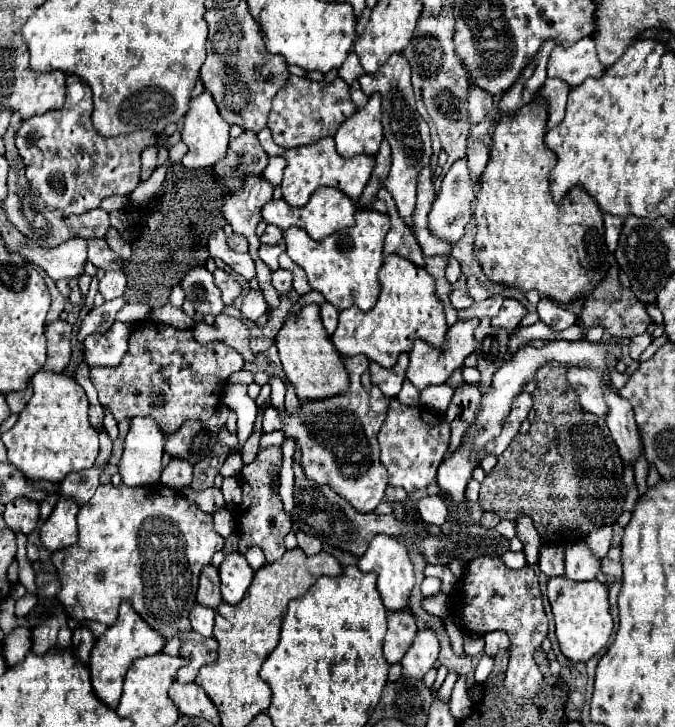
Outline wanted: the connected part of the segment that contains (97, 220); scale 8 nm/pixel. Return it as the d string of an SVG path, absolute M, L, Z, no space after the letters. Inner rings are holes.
M94 209L94 211L86 211L86 215L70 215L70 229L78 235L78 237L104 237L104 233L110 227L108 221L108 213L104 209Z

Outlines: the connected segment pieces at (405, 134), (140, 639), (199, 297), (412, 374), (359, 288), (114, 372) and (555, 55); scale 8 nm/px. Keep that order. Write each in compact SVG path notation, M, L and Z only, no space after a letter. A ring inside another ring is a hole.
M394 53L376 73L362 75L360 87L364 93L380 93L382 95L382 125L384 125L384 139L392 147L392 169L384 183L384 187L394 195L398 213L402 219L412 227L412 211L416 203L416 177L424 165L430 163L432 145L430 145L430 131L428 123L416 111L412 81L410 81L410 65L402 53Z
M128 601L122 603L116 623L110 625L108 631L96 639L92 655L90 655L88 667L92 675L92 689L98 695L98 699L102 699L108 707L116 709L122 695L124 675L128 673L132 663L140 657L160 653L164 645L166 645L166 639L162 639L162 635L158 635L152 627L148 627L148 623L134 611L134 607Z
M190 267L180 281L180 287L184 289L186 299L192 301L198 319L202 319L208 313L222 313L224 303L220 299L220 291L214 285L212 273L206 267Z
M468 319L468 321L456 321L448 333L446 333L446 341L442 347L432 347L430 343L416 339L414 341L414 349L410 351L410 365L406 371L406 377L414 383L416 389L424 389L428 385L442 385L446 383L446 379L452 375L452 371L456 367L462 367L464 359L474 353L476 349L476 341L474 341L474 329L478 327L480 319Z
M358 209L354 213L354 219L356 225L340 229L322 241L310 239L310 235L306 235L306 231L300 227L290 227L284 231L286 253L290 259L306 271L310 287L322 293L326 301L332 303L338 311L352 305L360 307L362 311L370 311L380 295L378 273L384 261L382 245L390 229L390 219L388 215L374 209Z
M146 323L146 325L140 325L138 329L134 329L134 333L132 333L132 337L130 337L130 349L128 349L128 353L124 355L122 363L120 363L118 367L114 367L114 369L98 369L98 367L96 367L96 369L90 369L90 379L92 379L94 387L98 389L98 399L100 399L100 403L106 405L106 407L110 407L112 415L116 417L116 421L122 421L122 419L126 419L126 417L132 419L132 417L136 417L136 415L150 415L150 417L154 417L154 421L162 427L162 431L174 433L186 419L208 419L208 417L212 415L214 407L218 407L218 403L220 403L220 395L222 395L222 389L224 389L224 385L226 385L226 379L228 379L234 371L240 371L242 365L244 365L244 359L240 357L240 353L236 353L236 349L232 349L232 347L226 345L224 341L212 341L212 343L204 343L204 345L202 345L202 343L198 343L198 341L194 339L194 335L190 333L190 329L178 331L178 329L170 327L170 325Z
M584 37L570 47L556 45L548 61L548 77L558 77L570 87L584 83L588 77L600 77L604 65L596 55L592 37Z

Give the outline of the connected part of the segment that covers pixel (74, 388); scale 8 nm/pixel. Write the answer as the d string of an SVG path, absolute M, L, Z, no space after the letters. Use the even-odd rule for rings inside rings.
M38 371L32 377L32 397L12 429L2 433L8 461L30 479L60 483L68 473L94 465L98 457L98 433L88 421L88 397L68 373Z

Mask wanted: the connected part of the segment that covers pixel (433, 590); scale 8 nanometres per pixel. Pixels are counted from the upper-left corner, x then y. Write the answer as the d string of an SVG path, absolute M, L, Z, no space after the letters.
M426 577L424 581L422 581L422 593L426 595L426 597L434 597L434 595L438 595L442 591L442 581L438 579L438 577Z

